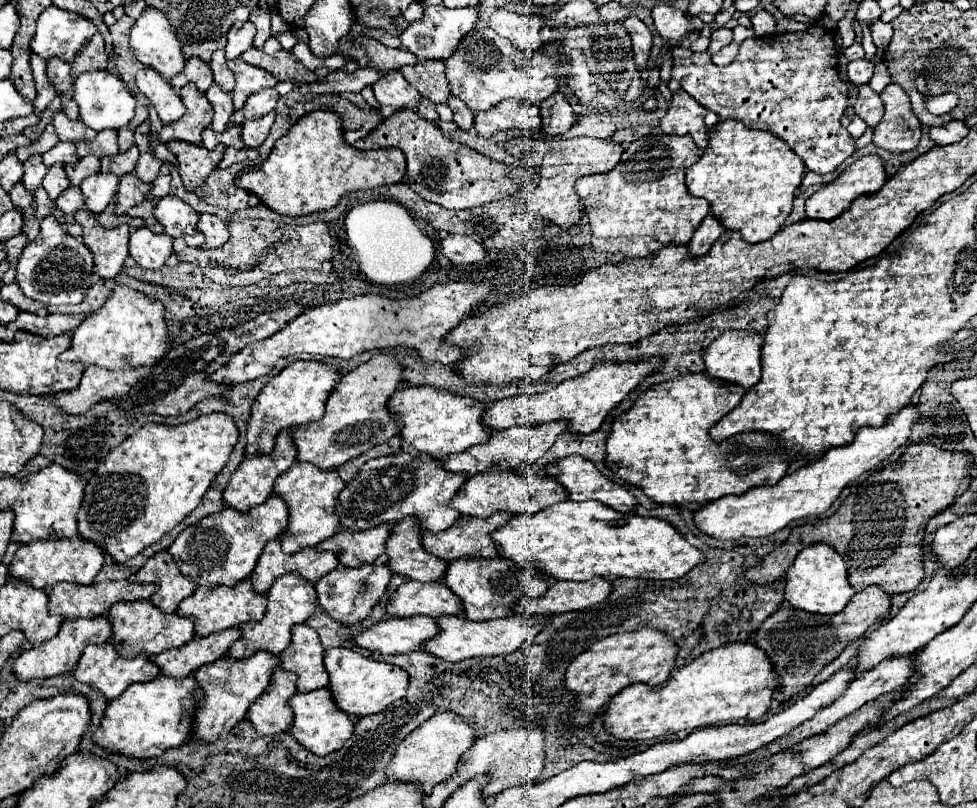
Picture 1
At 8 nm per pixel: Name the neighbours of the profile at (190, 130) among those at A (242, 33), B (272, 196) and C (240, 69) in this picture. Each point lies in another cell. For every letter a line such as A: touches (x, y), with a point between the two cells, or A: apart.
A: apart
B: apart
C: apart

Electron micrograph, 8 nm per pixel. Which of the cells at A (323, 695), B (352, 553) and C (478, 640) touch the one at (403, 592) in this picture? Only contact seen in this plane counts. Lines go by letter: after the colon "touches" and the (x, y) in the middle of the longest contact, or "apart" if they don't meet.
A: apart
B: apart
C: touches (448, 614)

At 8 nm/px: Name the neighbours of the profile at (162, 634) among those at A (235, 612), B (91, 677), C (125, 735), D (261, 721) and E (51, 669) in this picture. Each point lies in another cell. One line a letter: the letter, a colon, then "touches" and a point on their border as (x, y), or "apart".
A: touches (189, 618)
B: touches (126, 657)
C: apart
D: apart
E: touches (110, 625)

